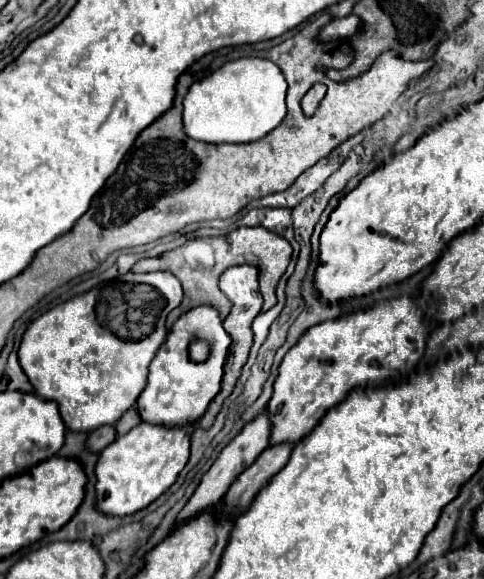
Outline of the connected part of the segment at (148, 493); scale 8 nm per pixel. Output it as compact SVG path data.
M141 422L125 436L119 436L113 444L109 444L97 462L97 508L105 514L125 516L133 514L153 500L157 500L177 478L183 466L189 460L191 434L195 424L183 426L159 426Z

